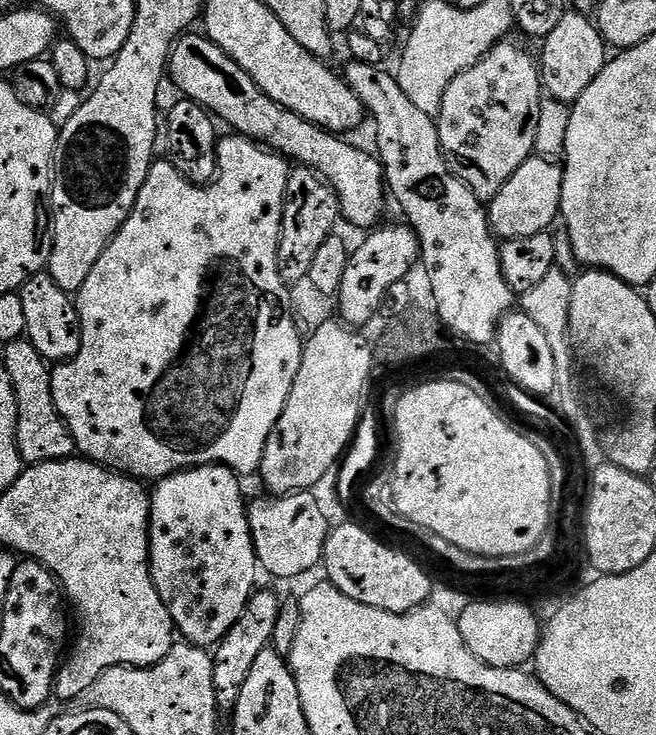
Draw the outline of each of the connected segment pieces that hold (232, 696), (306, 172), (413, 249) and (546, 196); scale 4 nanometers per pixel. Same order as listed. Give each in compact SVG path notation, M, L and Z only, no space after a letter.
M257 590L246 602L246 610L242 610L242 618L230 626L228 633L211 653L214 666L214 690L216 691L216 707L221 713L231 714L236 711L238 694L242 694L242 686L246 686L246 678L250 678L250 670L254 670L254 662L262 650L269 647L274 634L274 626L278 626L281 597L272 592Z
M297 167L289 175L284 191L284 217L280 227L278 270L285 284L295 286L299 280L307 281L314 254L318 254L318 246L334 235L337 231L336 223L341 223L341 220L340 203L332 185L314 169Z
M407 223L388 224L384 229L372 230L348 257L346 275L338 293L343 323L349 326L368 324L376 320L384 298L394 285L407 281L408 271L421 263L420 238Z
M539 154L528 157L518 170L498 190L498 194L487 205L488 220L492 231L501 241L514 238L530 238L530 234L547 232L550 222L560 212L564 169L555 159Z

